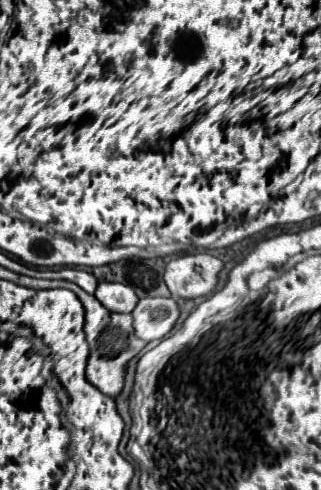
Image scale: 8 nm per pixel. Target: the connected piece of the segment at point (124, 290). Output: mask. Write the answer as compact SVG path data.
M100 281L94 295L108 311L114 311L114 313L132 313L134 307L138 305L138 297L134 289L124 283Z

